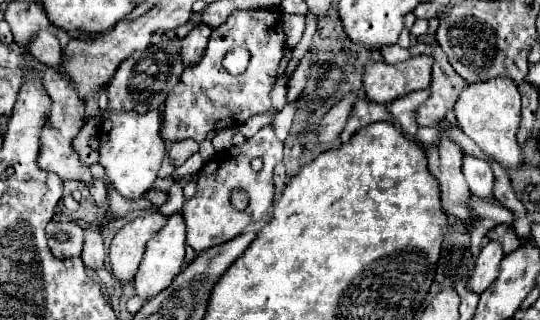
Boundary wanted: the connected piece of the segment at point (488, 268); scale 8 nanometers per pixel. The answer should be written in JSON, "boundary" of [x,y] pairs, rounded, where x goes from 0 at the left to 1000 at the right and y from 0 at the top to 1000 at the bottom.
{"boundary":[[[904,756],[885,813],[881,813],[881,831],[867,869],[867,888],[863,900],[870,913],[881,913],[881,919],[893,919],[911,881],[915,869],[922,863],[922,844],[926,844],[926,819],[930,819],[933,794],[930,794],[930,769],[922,756]]]}

